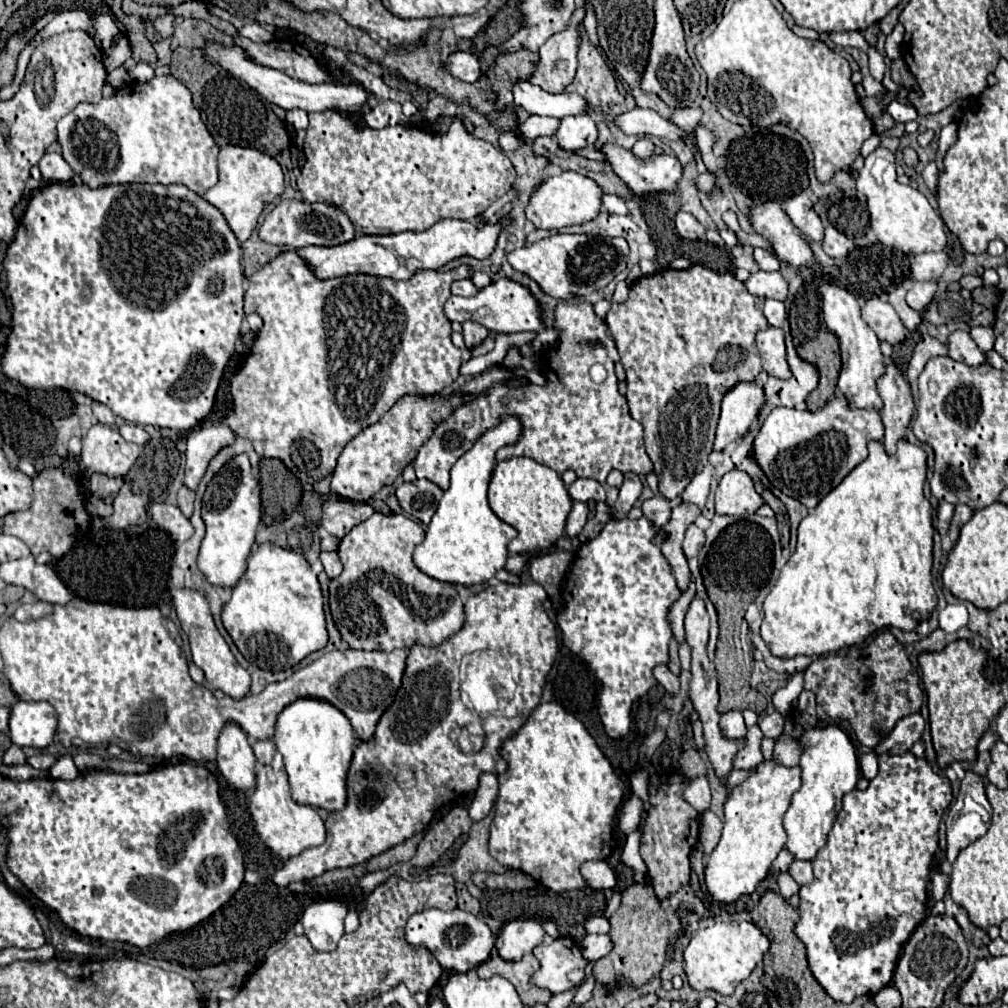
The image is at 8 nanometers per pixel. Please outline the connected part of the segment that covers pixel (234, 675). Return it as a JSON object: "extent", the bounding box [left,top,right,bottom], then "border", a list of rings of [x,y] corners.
{"extent":[169,588,251,698],"border":[[[171,588],[169,594],[171,594],[173,606],[175,606],[177,618],[181,622],[181,628],[189,638],[193,664],[205,672],[207,684],[217,688],[217,690],[223,690],[231,698],[243,698],[249,692],[251,676],[247,674],[245,668],[241,668],[237,664],[235,656],[231,654],[229,646],[225,642],[225,638],[219,634],[219,630],[217,630],[217,626],[215,626],[215,622],[211,618],[205,596],[201,592],[197,592],[197,590],[191,590],[191,588]]]}

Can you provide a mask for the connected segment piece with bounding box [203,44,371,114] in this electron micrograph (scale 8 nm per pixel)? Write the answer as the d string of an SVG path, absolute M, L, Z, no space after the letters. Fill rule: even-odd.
M211 44L203 48L205 56L213 62L223 66L227 72L231 72L235 78L245 80L253 90L257 90L263 98L267 98L271 104L281 106L283 110L293 110L293 108L301 108L305 112L323 112L323 110L337 110L343 114L355 114L361 112L367 106L367 98L371 96L369 90L365 90L361 84L351 82L351 84L343 84L343 82L323 82L323 84L307 84L301 80L293 80L287 74L273 70L273 68L263 68L255 62L251 62L245 52L239 46L233 48L221 48L219 44Z

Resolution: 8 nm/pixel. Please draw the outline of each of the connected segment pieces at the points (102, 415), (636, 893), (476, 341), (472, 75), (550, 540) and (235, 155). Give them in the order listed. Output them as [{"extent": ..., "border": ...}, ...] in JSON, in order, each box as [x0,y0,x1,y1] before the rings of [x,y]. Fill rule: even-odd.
[{"extent":[93,402,117,426],"border":[[[93,402],[93,414],[97,416],[97,420],[101,424],[107,424],[107,426],[113,426],[115,418],[117,418],[105,404],[99,404],[99,402]]]},{"extent":[595,884,713,986],"border":[[[633,884],[621,894],[621,906],[617,912],[609,918],[611,930],[611,942],[613,950],[609,952],[609,962],[611,962],[611,976],[595,976],[599,982],[609,984],[615,980],[619,974],[627,978],[629,986],[643,986],[647,980],[657,976],[665,964],[667,956],[667,946],[683,934],[683,922],[679,916],[681,904],[689,910],[695,912],[701,920],[713,920],[713,914],[705,908],[705,904],[695,896],[691,884],[681,886],[675,894],[671,894],[665,900],[651,900],[651,886],[649,884]]]},{"extent":[463,322,489,348],"border":[[[465,322],[463,324],[463,338],[465,338],[467,348],[479,346],[487,338],[487,334],[489,334],[489,330],[477,322]]]},{"extent":[447,52,483,84],"border":[[[453,52],[449,56],[447,68],[449,68],[449,72],[455,78],[459,78],[463,82],[469,82],[469,84],[471,82],[477,82],[483,76],[483,68],[481,68],[479,58],[475,58],[469,52]]]},{"extent":[489,458,571,552],"border":[[[533,458],[497,462],[489,482],[489,506],[503,522],[517,530],[517,538],[509,542],[509,552],[539,552],[553,546],[563,536],[571,504],[567,488],[555,470],[541,466]]]},{"extent":[205,146,283,242],"border":[[[223,146],[219,152],[219,182],[205,192],[205,200],[213,204],[227,220],[239,242],[245,242],[257,226],[265,204],[275,202],[283,192],[283,172],[275,158],[241,146]]]}]

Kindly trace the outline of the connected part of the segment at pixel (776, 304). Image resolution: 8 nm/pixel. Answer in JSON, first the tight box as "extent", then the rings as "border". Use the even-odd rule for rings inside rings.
{"extent":[765,298,787,326],"border":[[[773,298],[765,300],[765,318],[771,326],[783,326],[785,316],[787,316],[787,310],[785,310],[783,302],[773,300]]]}

